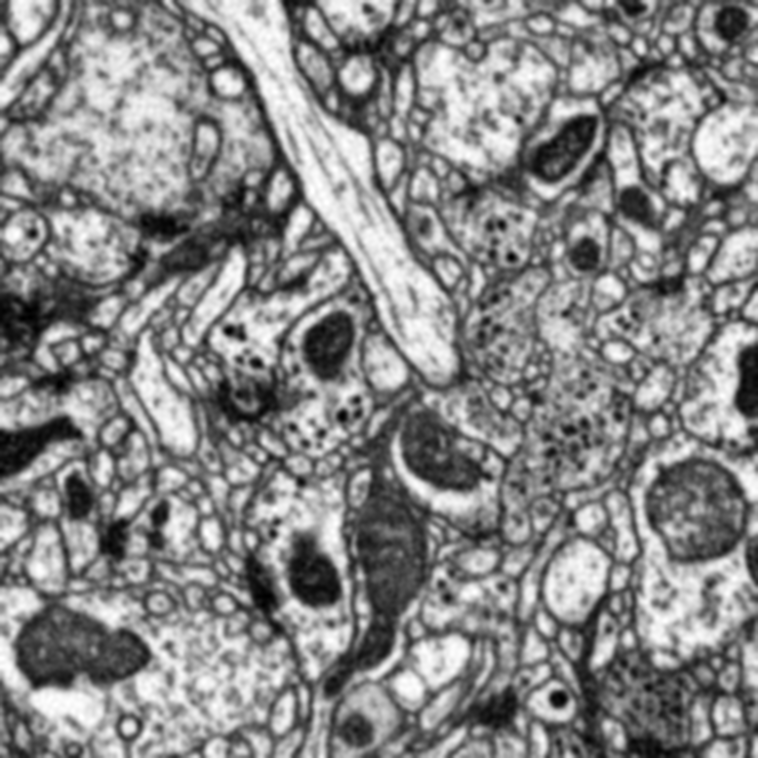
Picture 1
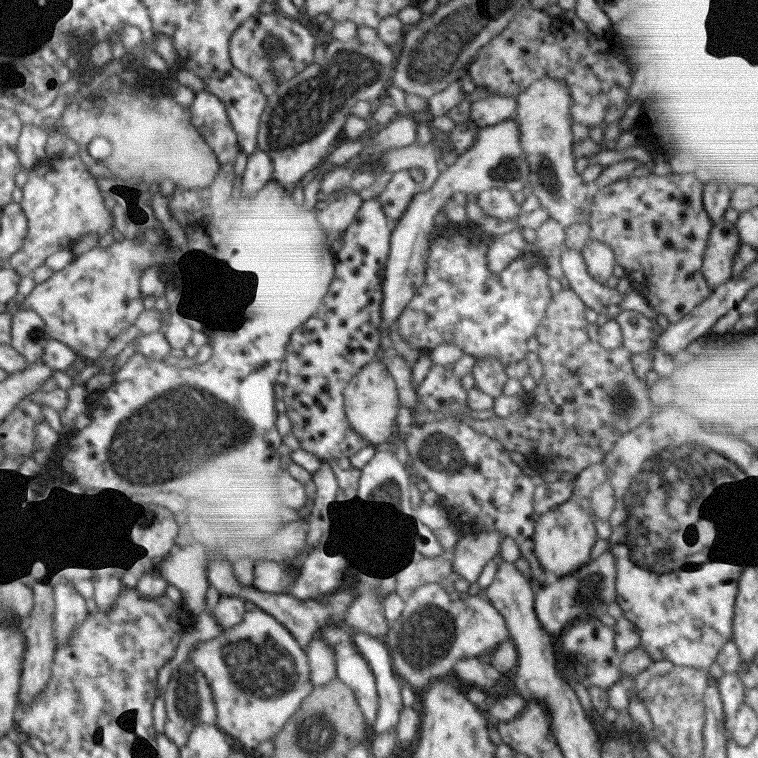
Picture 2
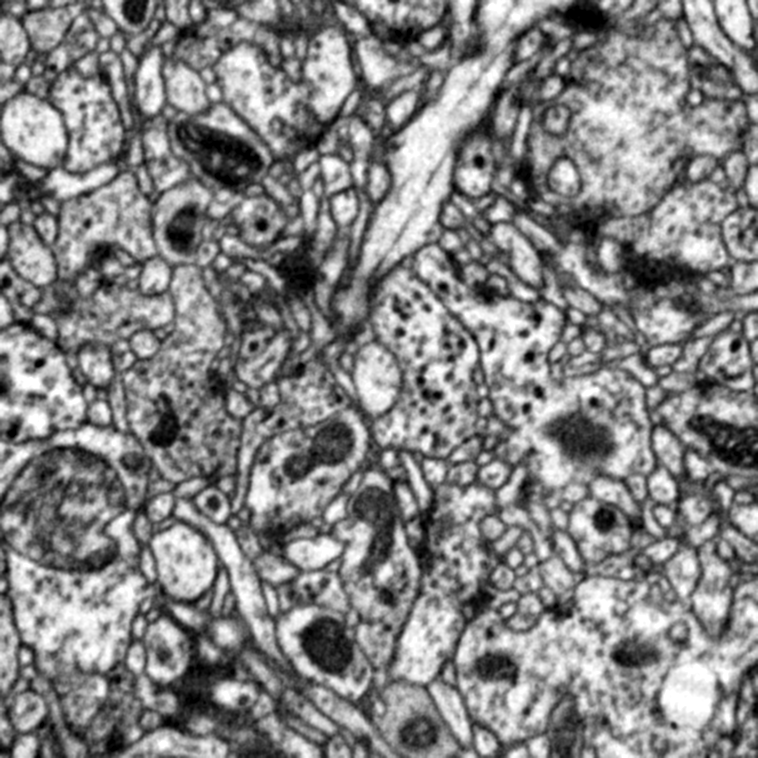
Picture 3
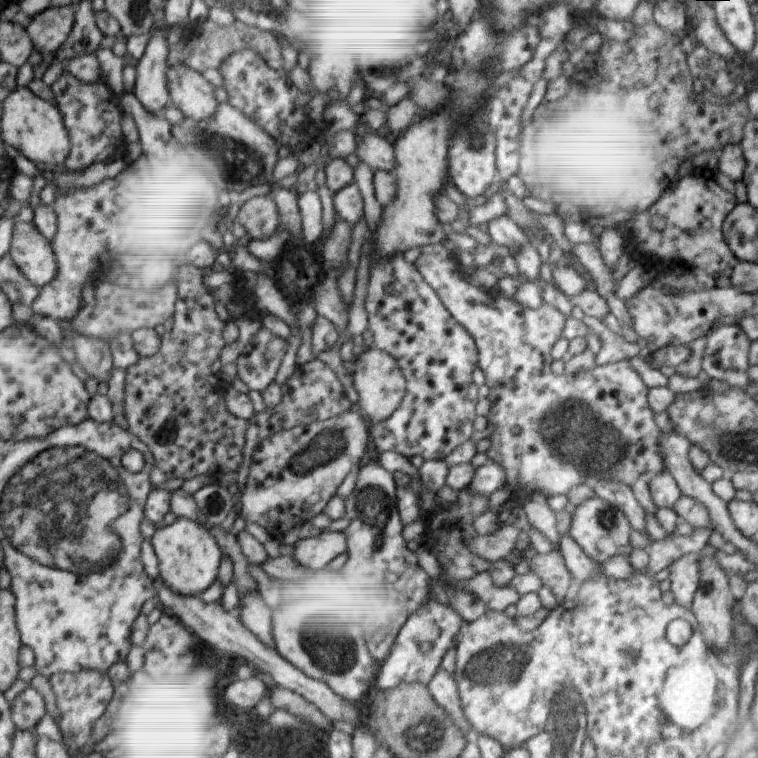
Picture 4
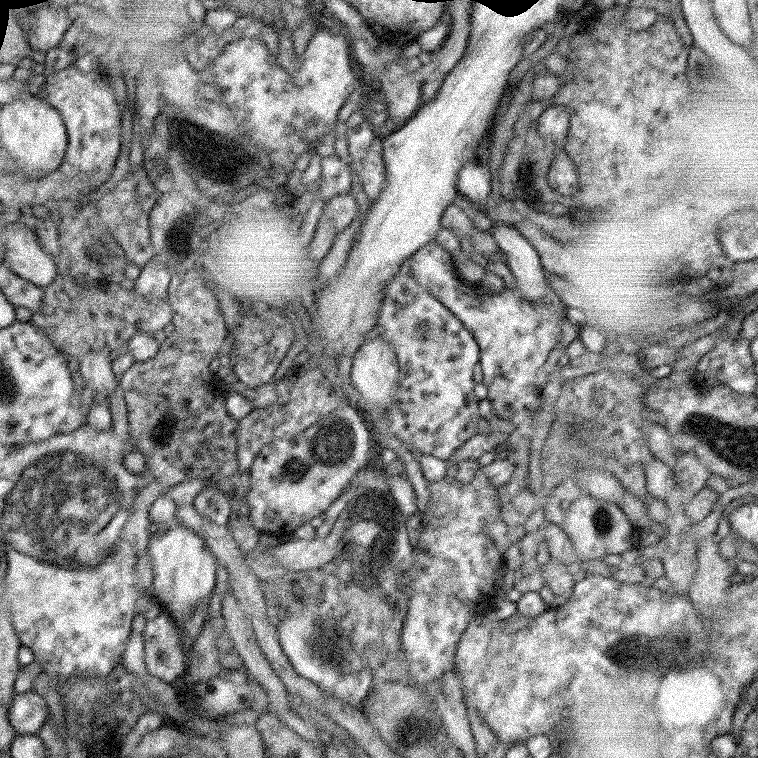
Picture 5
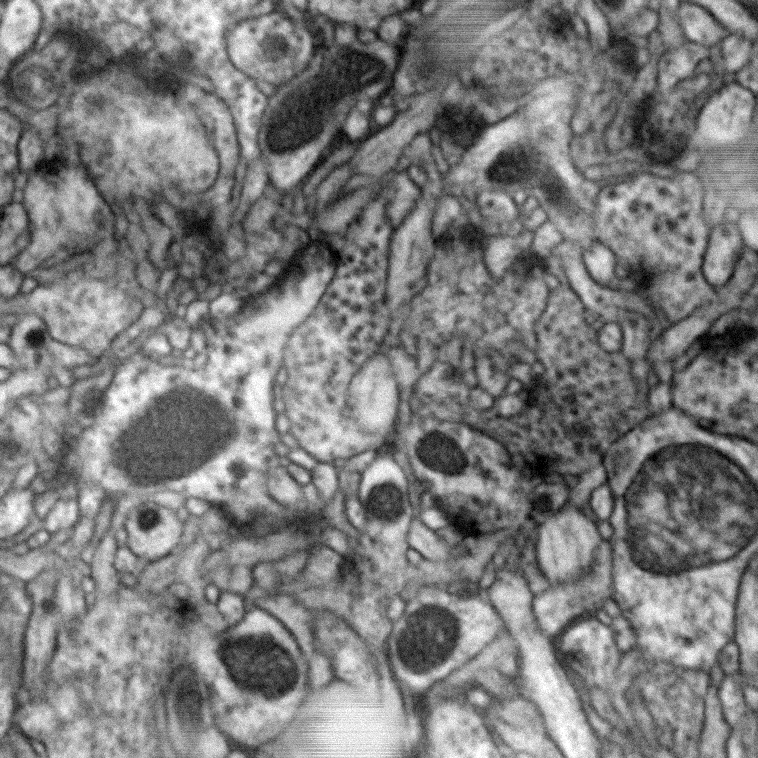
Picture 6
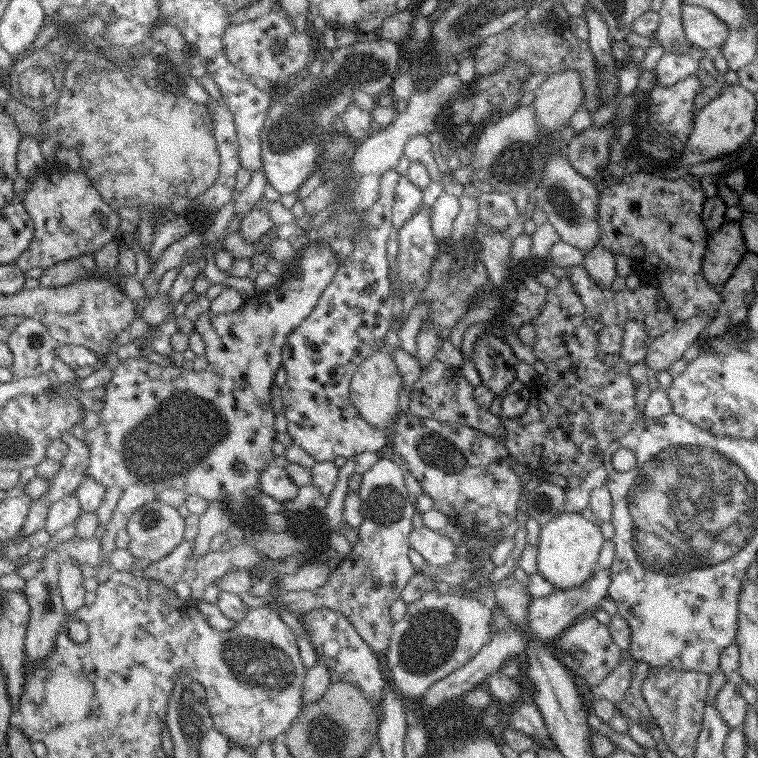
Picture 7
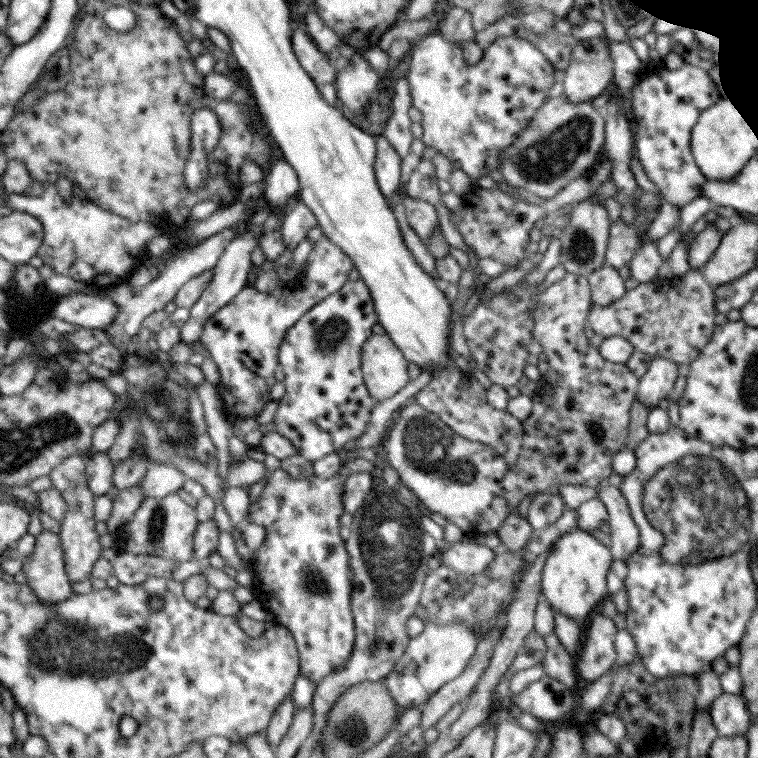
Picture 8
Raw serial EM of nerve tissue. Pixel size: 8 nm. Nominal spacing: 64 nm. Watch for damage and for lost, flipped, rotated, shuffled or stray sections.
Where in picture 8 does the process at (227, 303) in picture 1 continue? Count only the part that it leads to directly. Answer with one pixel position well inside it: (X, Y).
(232, 274)

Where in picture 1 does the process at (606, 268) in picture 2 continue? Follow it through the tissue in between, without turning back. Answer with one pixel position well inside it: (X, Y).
(609, 291)

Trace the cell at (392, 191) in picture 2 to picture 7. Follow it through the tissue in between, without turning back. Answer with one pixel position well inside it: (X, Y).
(409, 199)

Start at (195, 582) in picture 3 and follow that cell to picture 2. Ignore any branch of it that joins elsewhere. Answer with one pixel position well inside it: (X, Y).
(564, 538)

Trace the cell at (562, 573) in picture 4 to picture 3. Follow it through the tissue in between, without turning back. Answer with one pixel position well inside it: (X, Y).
(555, 574)

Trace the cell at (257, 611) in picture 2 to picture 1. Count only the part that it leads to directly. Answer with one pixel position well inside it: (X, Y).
(73, 666)

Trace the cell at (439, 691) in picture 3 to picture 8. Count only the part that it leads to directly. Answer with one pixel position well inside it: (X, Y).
(303, 724)

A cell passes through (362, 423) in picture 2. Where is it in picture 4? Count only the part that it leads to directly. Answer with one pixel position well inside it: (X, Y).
(380, 384)

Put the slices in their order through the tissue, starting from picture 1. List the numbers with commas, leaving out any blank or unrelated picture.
1, 8, 5, 3, 4, 7, 6, 2

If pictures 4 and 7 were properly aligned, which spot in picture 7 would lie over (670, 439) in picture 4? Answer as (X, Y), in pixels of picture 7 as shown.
(87, 439)

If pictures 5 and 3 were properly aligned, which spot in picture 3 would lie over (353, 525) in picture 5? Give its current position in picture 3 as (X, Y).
(353, 525)

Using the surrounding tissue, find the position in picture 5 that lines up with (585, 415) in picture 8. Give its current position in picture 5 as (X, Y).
(172, 415)

